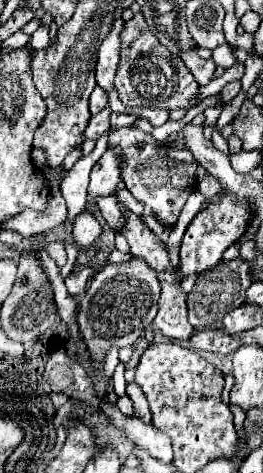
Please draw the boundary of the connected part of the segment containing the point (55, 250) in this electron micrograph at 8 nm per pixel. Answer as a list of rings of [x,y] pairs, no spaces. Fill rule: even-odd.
[[[52,242],[45,246],[47,252],[52,255],[52,259],[56,259],[56,265],[62,267],[66,263],[66,251],[63,242]]]

